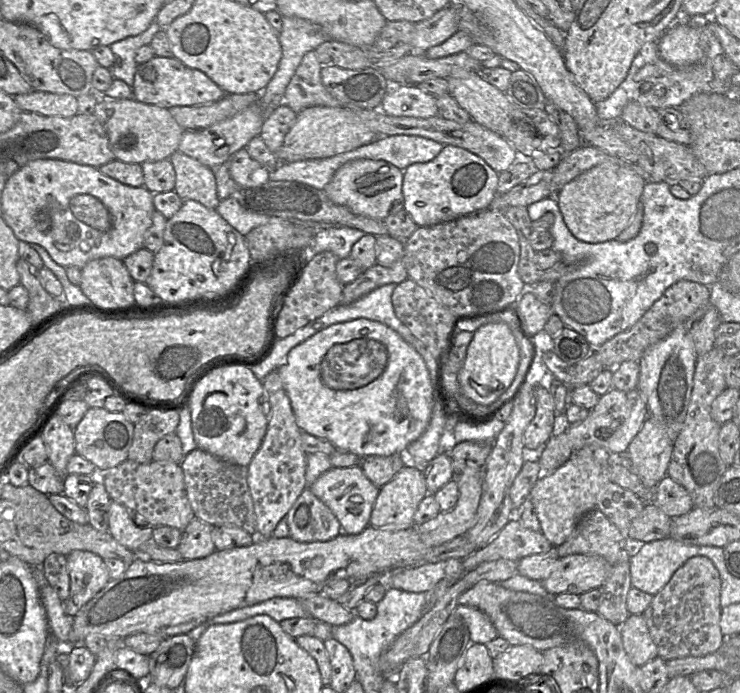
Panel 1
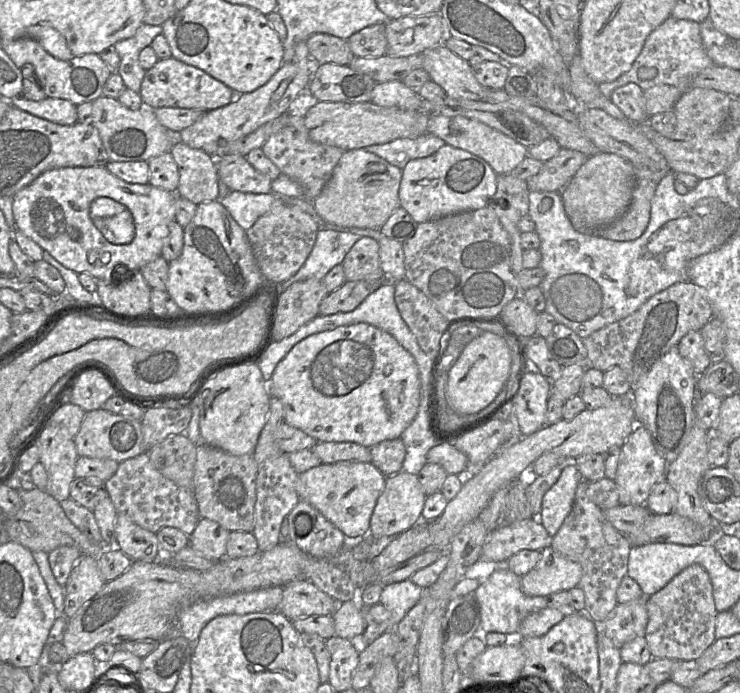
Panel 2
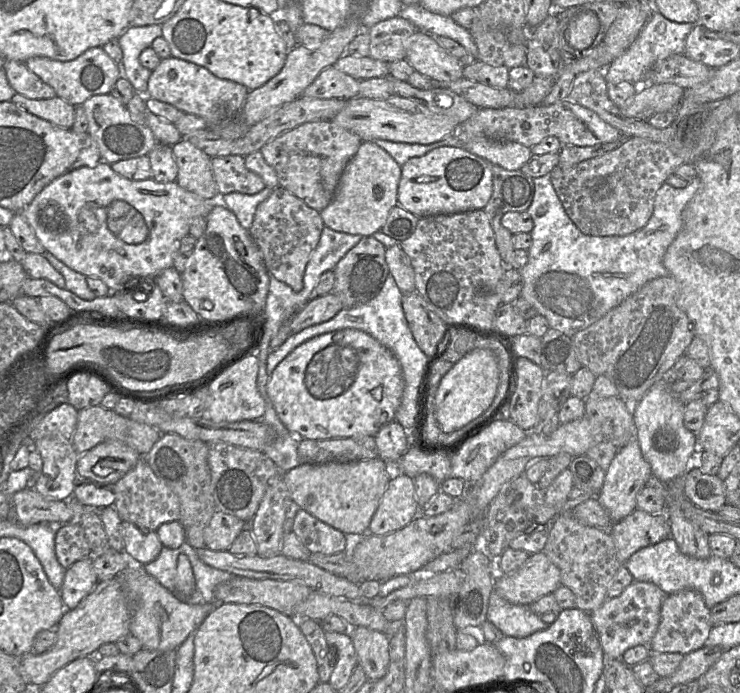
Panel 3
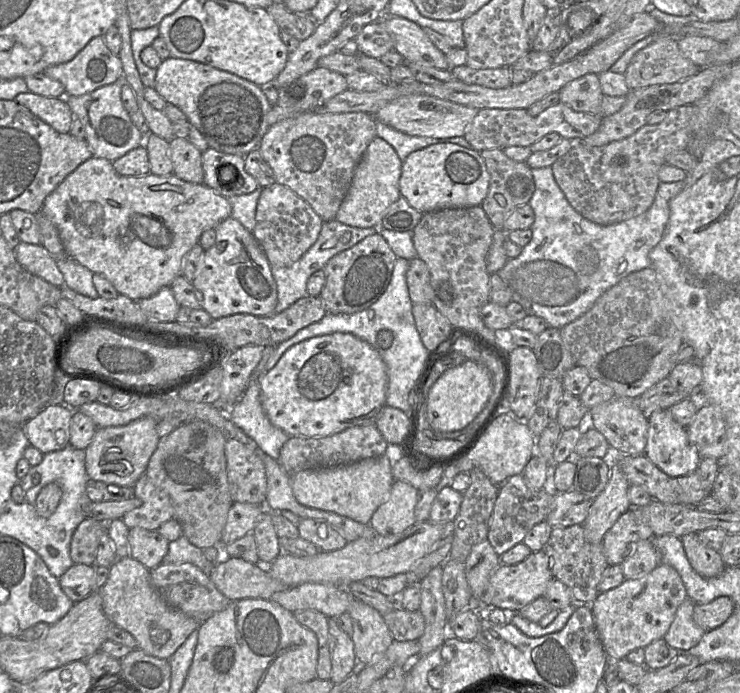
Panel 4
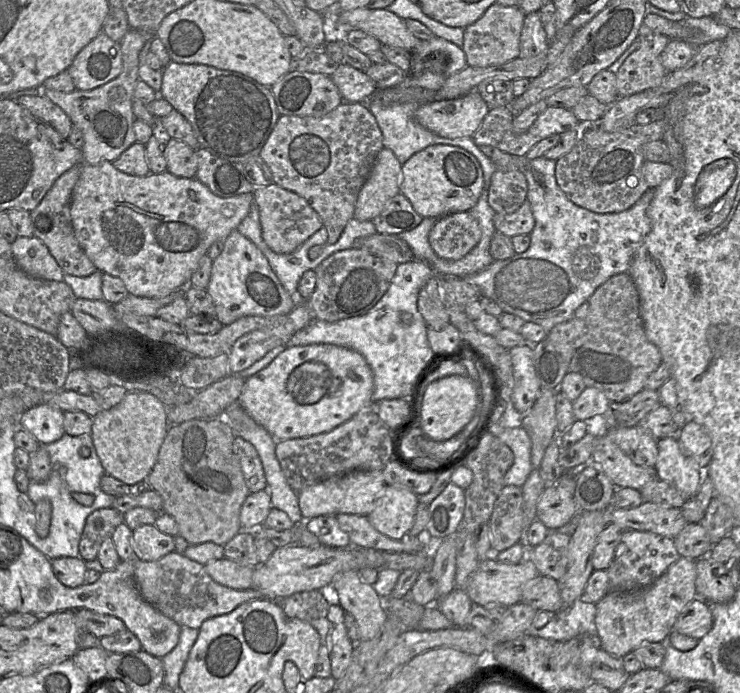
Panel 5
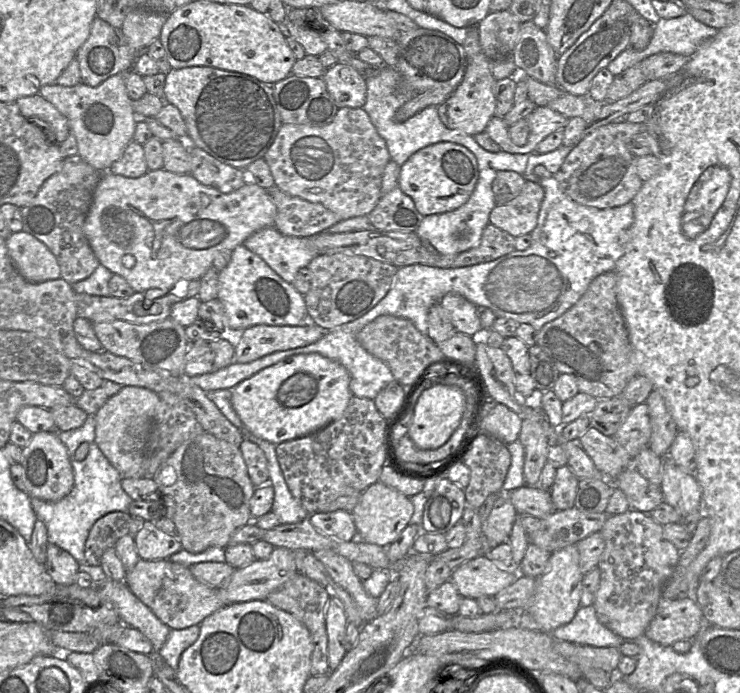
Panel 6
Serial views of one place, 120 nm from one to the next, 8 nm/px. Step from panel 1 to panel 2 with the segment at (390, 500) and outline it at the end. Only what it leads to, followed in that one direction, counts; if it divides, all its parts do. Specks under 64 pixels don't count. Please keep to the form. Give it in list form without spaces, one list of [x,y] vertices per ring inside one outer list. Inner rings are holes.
[[[401,471],[386,478],[385,488],[379,496],[370,519],[372,539],[386,541],[415,526],[422,520],[424,493],[417,475]]]

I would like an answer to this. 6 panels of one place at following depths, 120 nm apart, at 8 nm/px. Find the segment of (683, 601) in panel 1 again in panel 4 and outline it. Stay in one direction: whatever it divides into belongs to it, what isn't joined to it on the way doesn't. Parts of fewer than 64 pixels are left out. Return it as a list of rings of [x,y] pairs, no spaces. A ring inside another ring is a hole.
[[[689,598],[685,600],[678,607],[675,618],[663,637],[671,647],[680,652],[688,651],[697,646],[706,633],[694,621],[694,608],[695,602]]]

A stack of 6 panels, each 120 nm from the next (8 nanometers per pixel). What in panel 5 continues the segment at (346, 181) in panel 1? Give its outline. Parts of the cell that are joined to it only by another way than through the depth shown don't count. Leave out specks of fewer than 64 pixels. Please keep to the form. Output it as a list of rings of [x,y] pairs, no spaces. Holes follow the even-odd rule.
[[[383,147],[359,192],[354,210],[355,219],[372,221],[387,203],[400,193],[401,170],[402,164],[395,154]]]

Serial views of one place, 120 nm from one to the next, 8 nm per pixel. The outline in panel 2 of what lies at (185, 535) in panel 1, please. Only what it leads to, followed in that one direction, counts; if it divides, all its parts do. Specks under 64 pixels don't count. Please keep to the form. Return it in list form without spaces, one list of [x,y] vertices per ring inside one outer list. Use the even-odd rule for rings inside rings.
[[[201,518],[189,536],[189,546],[202,557],[217,562],[226,557],[229,533],[217,522]]]

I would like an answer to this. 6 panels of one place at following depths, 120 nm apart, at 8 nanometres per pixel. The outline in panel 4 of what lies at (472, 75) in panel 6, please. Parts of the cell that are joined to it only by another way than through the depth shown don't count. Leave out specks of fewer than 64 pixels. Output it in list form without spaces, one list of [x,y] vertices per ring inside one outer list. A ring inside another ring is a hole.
[[[406,95],[389,102],[373,116],[376,121],[410,136],[450,138],[463,136],[477,114],[477,111],[475,108],[432,96]]]

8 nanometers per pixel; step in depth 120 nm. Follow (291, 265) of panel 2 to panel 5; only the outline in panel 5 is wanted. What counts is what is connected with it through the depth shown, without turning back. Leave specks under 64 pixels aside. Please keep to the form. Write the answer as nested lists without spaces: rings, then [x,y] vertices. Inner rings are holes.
[[[275,183],[257,187],[252,194],[254,204],[259,211],[262,238],[275,253],[289,254],[294,252],[323,226],[317,212],[303,197]]]

